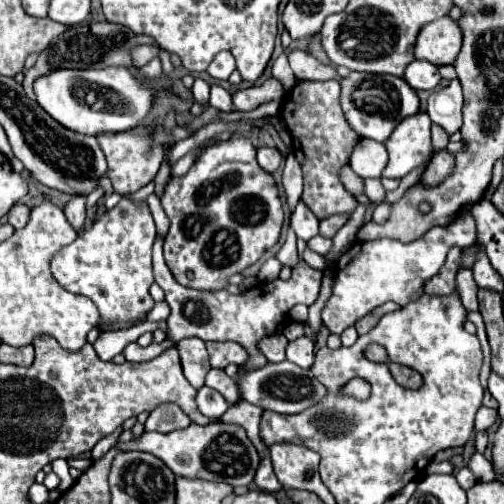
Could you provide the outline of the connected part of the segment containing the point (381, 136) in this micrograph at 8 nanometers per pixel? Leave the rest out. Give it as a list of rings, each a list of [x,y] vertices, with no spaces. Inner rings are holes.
[[[351,71],[347,77],[343,77],[339,103],[351,129],[361,139],[373,139],[379,143],[383,143],[393,133],[399,121],[419,111],[419,97],[405,79],[395,75],[367,75],[357,71]]]

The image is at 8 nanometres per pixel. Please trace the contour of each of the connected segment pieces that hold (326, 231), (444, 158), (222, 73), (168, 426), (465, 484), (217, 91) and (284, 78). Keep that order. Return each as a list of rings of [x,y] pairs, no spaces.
[[[337,213],[337,215],[331,215],[329,219],[323,219],[321,221],[321,229],[319,229],[319,233],[323,235],[323,237],[335,237],[335,233],[349,221],[349,217],[351,217],[351,213]]]
[[[439,151],[439,153],[431,159],[431,163],[429,163],[427,171],[423,173],[421,181],[423,181],[425,185],[435,185],[435,183],[443,181],[443,179],[451,173],[451,167],[453,167],[453,155],[447,153],[447,151]]]
[[[229,51],[217,53],[215,59],[207,67],[207,73],[217,81],[227,81],[233,71],[235,71],[235,59],[233,59],[233,55]]]
[[[163,403],[155,407],[145,423],[145,431],[159,431],[159,433],[171,433],[175,429],[185,429],[191,425],[191,419],[179,411],[175,403]]]
[[[463,467],[463,469],[457,473],[457,481],[461,483],[461,487],[463,487],[463,489],[471,489],[471,487],[477,483],[475,475],[473,475],[473,473],[471,473],[471,469],[467,469],[467,467]]]
[[[213,85],[211,87],[211,101],[209,101],[209,105],[215,107],[215,109],[219,109],[219,111],[229,113],[231,111],[231,95],[223,87]]]
[[[282,53],[272,65],[272,76],[281,81],[285,90],[294,86],[294,74],[290,68],[286,53]]]

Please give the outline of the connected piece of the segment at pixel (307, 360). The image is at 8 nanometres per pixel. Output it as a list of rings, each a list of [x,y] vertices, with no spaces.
[[[299,337],[287,345],[287,359],[303,369],[309,369],[315,359],[315,341],[313,337]]]

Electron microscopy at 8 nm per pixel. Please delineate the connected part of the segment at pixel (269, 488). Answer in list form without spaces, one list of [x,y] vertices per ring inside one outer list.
[[[265,457],[259,465],[259,471],[255,473],[255,485],[261,489],[261,491],[267,491],[267,493],[277,493],[277,491],[283,491],[283,485],[277,481],[275,473],[273,473],[273,465],[271,465],[271,459]]]

